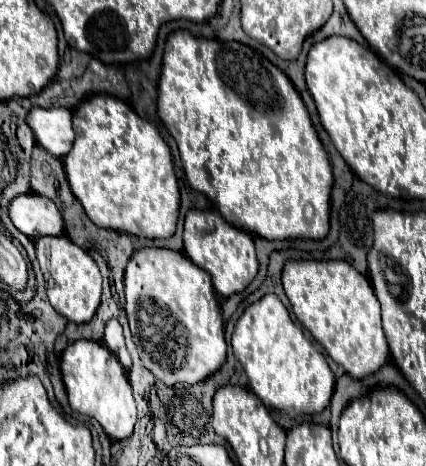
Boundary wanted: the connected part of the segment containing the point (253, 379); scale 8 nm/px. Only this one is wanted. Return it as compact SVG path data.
M266 294L244 310L232 334L232 350L250 380L252 392L266 408L282 410L294 418L298 414L318 414L330 404L336 382L334 372L322 352L294 324L276 294Z

